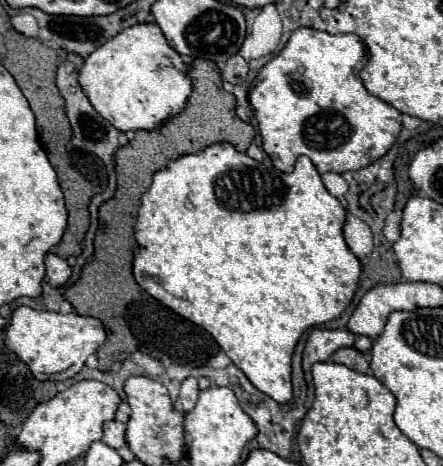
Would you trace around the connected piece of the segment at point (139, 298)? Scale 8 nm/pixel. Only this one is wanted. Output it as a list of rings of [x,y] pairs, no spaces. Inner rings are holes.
[[[195,59],[187,75],[193,81],[193,93],[187,107],[167,121],[159,131],[135,131],[135,137],[115,153],[115,173],[117,173],[117,191],[115,197],[105,201],[99,207],[99,229],[95,235],[95,255],[89,267],[83,267],[81,279],[77,285],[71,285],[65,291],[65,299],[75,307],[79,315],[97,317],[105,329],[105,345],[97,351],[99,369],[109,371],[115,361],[123,361],[129,353],[141,351],[153,357],[161,357],[167,363],[201,367],[213,355],[219,353],[219,345],[211,335],[191,321],[179,317],[165,305],[155,299],[147,299],[143,289],[137,285],[131,265],[133,265],[133,225],[141,195],[149,189],[153,173],[163,169],[169,161],[175,161],[189,153],[201,153],[213,143],[227,141],[237,151],[247,151],[255,129],[253,125],[241,121],[235,113],[235,95],[227,93],[221,83],[219,67],[209,59]]]

